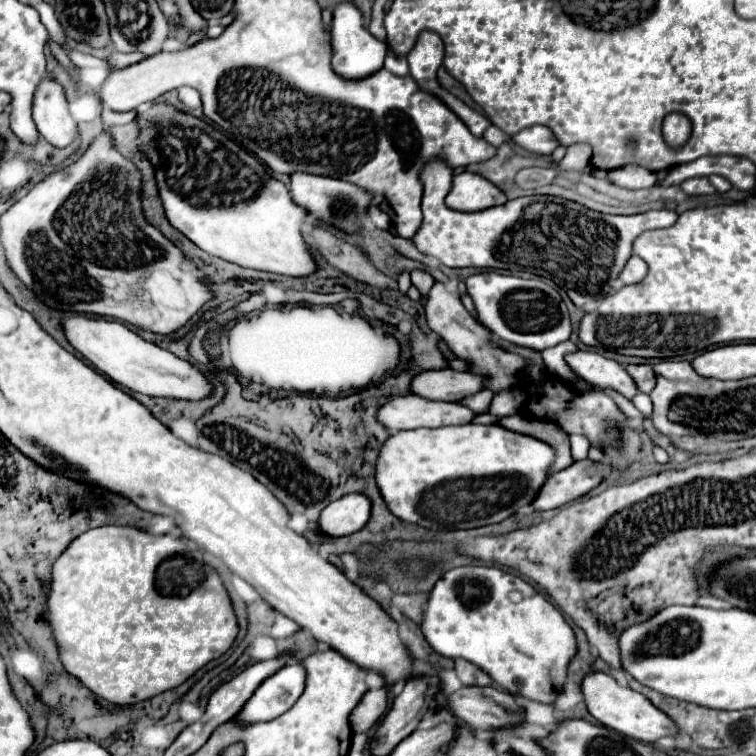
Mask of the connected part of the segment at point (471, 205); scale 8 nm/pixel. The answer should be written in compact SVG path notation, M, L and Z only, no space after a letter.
M463 171L453 177L453 185L445 203L455 211L481 211L493 205L507 203L507 197L485 177Z

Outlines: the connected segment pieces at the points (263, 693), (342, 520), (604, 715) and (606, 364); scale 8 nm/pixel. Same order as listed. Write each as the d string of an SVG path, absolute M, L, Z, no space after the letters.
M299 663L285 665L267 677L235 715L241 725L261 723L285 713L305 689L305 669Z
M349 493L333 505L327 505L319 517L319 527L323 533L341 537L351 535L367 525L371 519L369 497L361 497L361 493Z
M605 673L587 675L581 687L583 687L589 713L609 729L615 729L643 743L655 743L661 737L673 737L673 733L677 733L677 729L673 729L673 721L669 721L669 717L665 717L665 713L659 711L645 695L629 687L621 687L613 677Z
M577 351L565 357L569 367L583 377L587 383L601 387L601 389L615 389L617 393L621 393L627 399L633 399L639 389L635 385L635 381L629 377L629 373L613 359L607 359L599 353L591 353L591 351Z

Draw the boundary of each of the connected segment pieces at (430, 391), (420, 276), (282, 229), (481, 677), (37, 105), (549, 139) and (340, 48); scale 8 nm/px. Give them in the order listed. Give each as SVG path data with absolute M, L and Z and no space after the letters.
M455 369L425 371L419 373L411 383L411 391L415 395L435 401L461 401L483 389L487 389L485 377L481 379L481 375L473 375L469 371L455 371Z
M413 269L411 271L411 281L421 291L421 295L425 299L427 293L429 293L429 289L431 289L431 285L433 285L433 277L427 271L423 271L423 269Z
M149 103L149 113L139 113L139 127L141 135L137 139L137 147L157 169L157 185L167 219L199 249L241 267L289 277L309 277L317 271L315 255L309 251L303 237L307 209L301 209L291 199L287 185L273 179L251 153L231 141L225 133L217 131L213 125L161 103Z
M457 659L455 671L457 671L463 685L473 685L473 687L489 687L491 685L491 677L487 677L487 673L483 673L479 667L475 667L469 661Z
M45 77L39 83L33 99L33 121L45 141L55 147L65 147L75 137L77 123L69 115L65 89L53 77Z
M545 125L527 127L521 133L517 133L513 137L513 141L517 145L521 145L523 149L527 149L531 153L539 153L539 155L551 155L553 149L559 147L559 141L553 137L553 131Z
M341 3L333 11L333 23L331 23L331 45L333 45L333 57L331 57L331 67L333 71L349 81L361 81L379 69L383 69L385 55L387 55L387 45L379 39L375 39L365 27L363 27L363 17L359 9L353 3Z

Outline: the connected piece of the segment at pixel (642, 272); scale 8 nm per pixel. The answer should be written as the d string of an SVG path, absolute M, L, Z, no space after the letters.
M633 255L633 257L627 261L625 269L621 271L619 279L621 279L625 285L633 285L633 283L641 281L641 277L645 277L645 275L647 275L647 265L645 265L645 261L643 261L641 257Z

